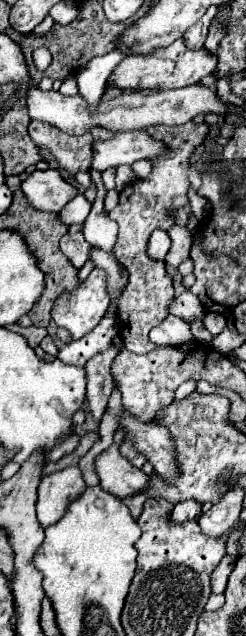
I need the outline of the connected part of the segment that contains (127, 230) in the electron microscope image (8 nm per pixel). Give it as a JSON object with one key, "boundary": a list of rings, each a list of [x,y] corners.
{"boundary":[[[186,122],[180,126],[148,126],[146,132],[156,136],[156,140],[164,140],[170,146],[170,152],[168,156],[164,156],[164,160],[154,160],[154,170],[148,178],[138,178],[136,182],[128,184],[120,192],[118,206],[110,212],[110,218],[118,222],[116,254],[118,260],[130,272],[128,290],[124,292],[118,306],[118,330],[125,348],[130,352],[146,354],[156,348],[162,348],[150,342],[148,334],[168,316],[168,308],[174,300],[174,288],[164,262],[156,262],[146,256],[146,244],[152,230],[156,228],[170,230],[176,224],[172,214],[188,204],[188,188],[190,188],[188,170],[192,166],[190,156],[196,152],[196,148],[202,146],[204,138],[208,136],[208,130],[210,130],[208,124],[196,126],[194,122]]]}

